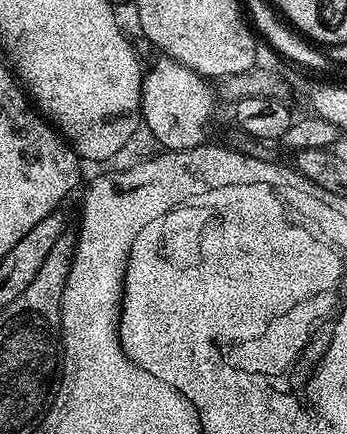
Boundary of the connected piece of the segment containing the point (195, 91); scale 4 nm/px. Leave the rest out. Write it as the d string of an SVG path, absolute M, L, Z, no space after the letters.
M159 56L151 67L146 67L143 75L141 122L164 151L204 145L203 129L215 110L217 99L216 91L211 91L211 86L212 83L202 74L166 56Z

